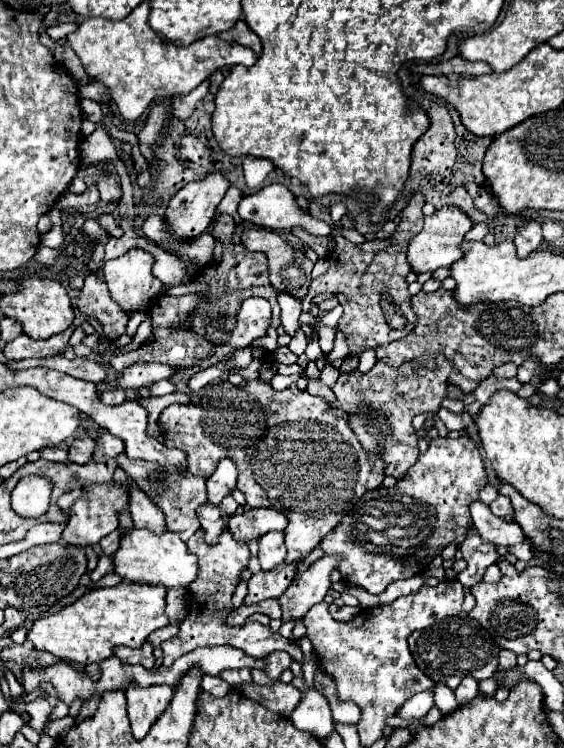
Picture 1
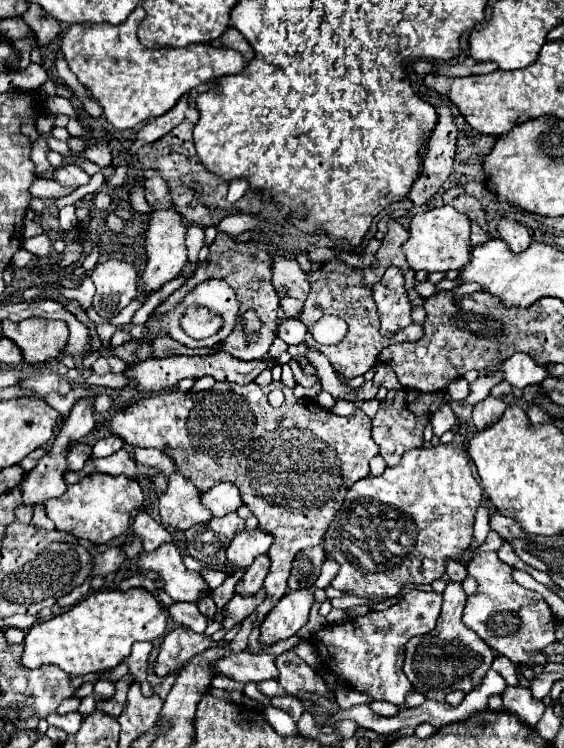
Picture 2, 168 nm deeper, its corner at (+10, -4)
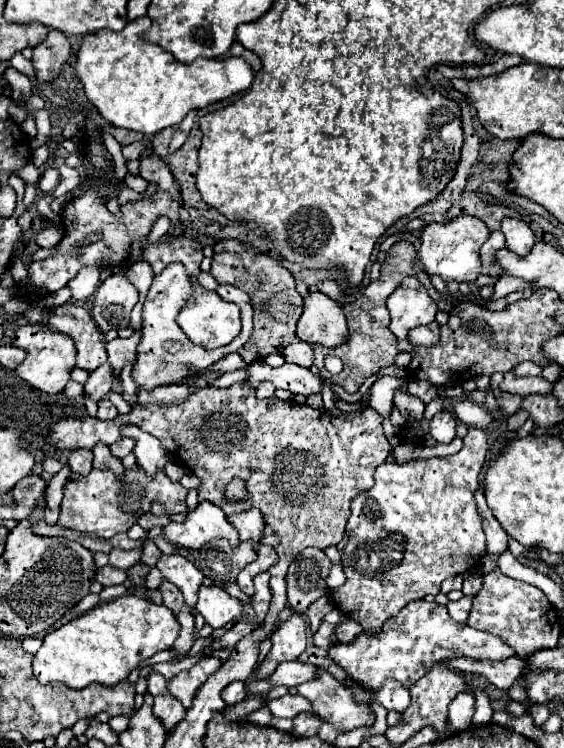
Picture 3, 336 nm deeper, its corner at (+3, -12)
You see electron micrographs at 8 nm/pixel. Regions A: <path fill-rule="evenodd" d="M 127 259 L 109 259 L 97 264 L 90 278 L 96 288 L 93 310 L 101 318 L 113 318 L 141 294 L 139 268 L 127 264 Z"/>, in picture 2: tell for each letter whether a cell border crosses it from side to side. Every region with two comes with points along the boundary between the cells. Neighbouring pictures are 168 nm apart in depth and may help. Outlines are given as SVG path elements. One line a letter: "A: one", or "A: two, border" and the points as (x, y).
A: one

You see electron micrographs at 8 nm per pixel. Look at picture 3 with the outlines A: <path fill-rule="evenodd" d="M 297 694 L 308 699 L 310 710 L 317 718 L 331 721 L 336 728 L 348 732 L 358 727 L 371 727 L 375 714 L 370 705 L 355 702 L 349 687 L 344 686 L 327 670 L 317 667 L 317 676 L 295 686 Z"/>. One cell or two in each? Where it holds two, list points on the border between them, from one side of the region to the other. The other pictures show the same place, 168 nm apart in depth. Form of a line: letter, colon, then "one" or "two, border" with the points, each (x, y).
A: one

